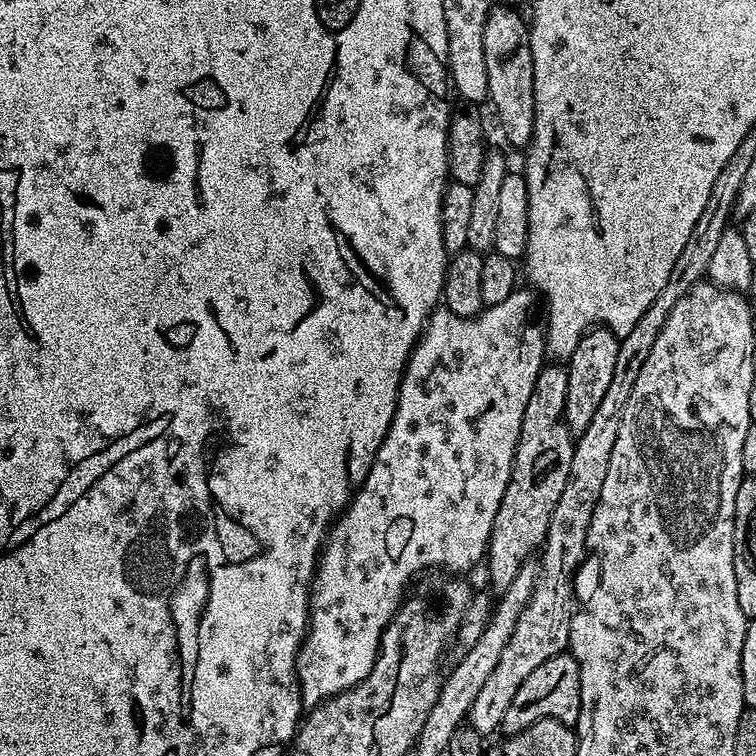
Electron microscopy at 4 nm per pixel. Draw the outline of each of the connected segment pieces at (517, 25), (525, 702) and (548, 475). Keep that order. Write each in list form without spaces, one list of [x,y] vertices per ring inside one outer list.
[[[497,6],[488,12],[482,30],[482,54],[486,54],[488,100],[500,119],[504,136],[519,150],[527,149],[534,134],[534,54],[530,54],[529,21],[512,8]]]
[[[571,651],[559,652],[554,658],[542,662],[522,686],[518,686],[518,694],[510,701],[510,707],[504,715],[502,732],[504,736],[513,736],[526,726],[534,726],[539,720],[557,720],[569,726],[575,726],[580,713],[580,667]]]
[[[560,362],[545,363],[538,378],[534,378],[534,390],[530,390],[530,398],[522,414],[522,430],[518,434],[510,482],[506,486],[506,494],[502,494],[502,506],[498,506],[498,514],[494,514],[494,526],[488,539],[486,565],[488,564],[488,580],[492,583],[493,593],[501,594],[507,590],[510,582],[514,582],[517,577],[518,570],[522,570],[525,562],[533,559],[534,553],[543,545],[550,526],[550,514],[554,514],[554,506],[558,506],[558,498],[562,498],[562,490],[566,487],[574,443],[574,433],[568,429],[564,420],[567,385],[568,369]]]

